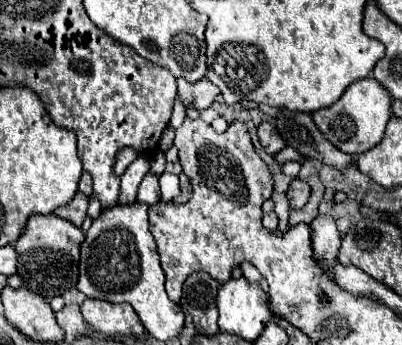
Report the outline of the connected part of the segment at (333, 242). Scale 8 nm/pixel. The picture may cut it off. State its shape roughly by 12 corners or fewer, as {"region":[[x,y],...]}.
{"region":[[330,216],[312,224],[314,258],[324,272],[336,264],[340,234]]}

